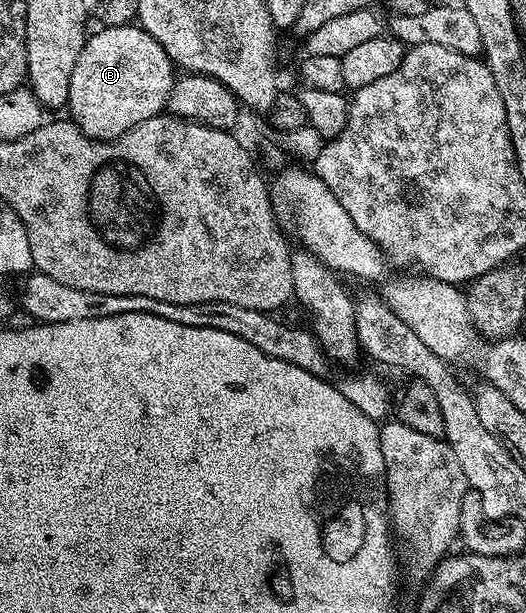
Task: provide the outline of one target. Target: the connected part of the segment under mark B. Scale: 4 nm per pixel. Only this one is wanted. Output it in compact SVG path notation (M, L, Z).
M136 23L114 28L101 26L96 30L98 32L94 36L92 33L86 39L83 50L75 61L75 70L71 70L67 112L79 130L83 130L83 134L92 140L118 140L125 132L147 122L147 118L155 118L166 111L165 102L173 89L175 65L167 50L163 50L163 46Z

